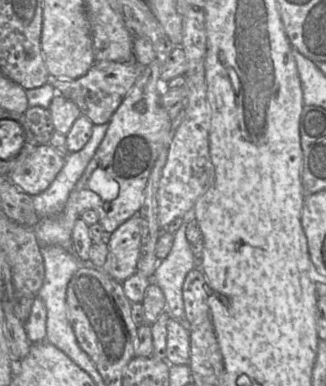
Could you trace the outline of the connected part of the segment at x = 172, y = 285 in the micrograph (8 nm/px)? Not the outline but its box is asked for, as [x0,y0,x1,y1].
[151,222,195,335]

